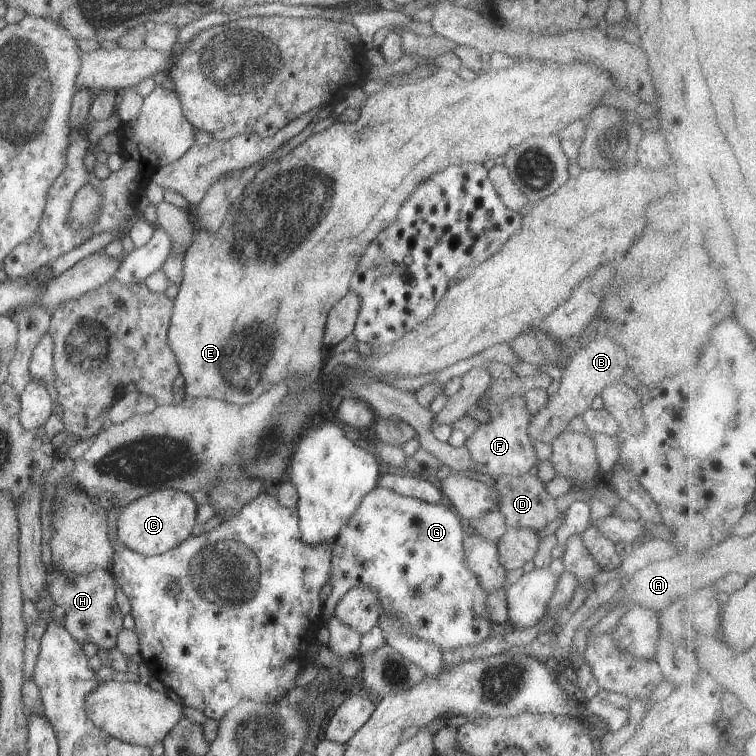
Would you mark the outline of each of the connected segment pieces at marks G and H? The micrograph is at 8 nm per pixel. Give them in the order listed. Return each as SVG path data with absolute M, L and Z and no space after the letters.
M379 484L362 498L350 522L332 543L332 591L324 603L322 617L330 618L342 596L352 588L366 586L378 594L382 611L390 620L400 622L408 636L416 636L440 648L440 652L470 646L478 648L496 630L486 608L487 594L480 578L466 566L463 547L464 528L450 506L430 504L398 494Z
M94 570L90 574L57 572L50 576L46 595L52 598L52 618L60 620L64 628L80 644L92 642L98 648L112 650L116 646L118 633L123 629L123 614L116 602L114 577L106 570Z

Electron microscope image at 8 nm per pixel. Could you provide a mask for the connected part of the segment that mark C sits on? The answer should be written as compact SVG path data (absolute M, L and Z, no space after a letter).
M162 489L137 498L132 504L122 508L117 517L118 540L134 552L152 556L165 553L176 548L191 536L196 526L196 514L199 504L190 494L174 490Z

